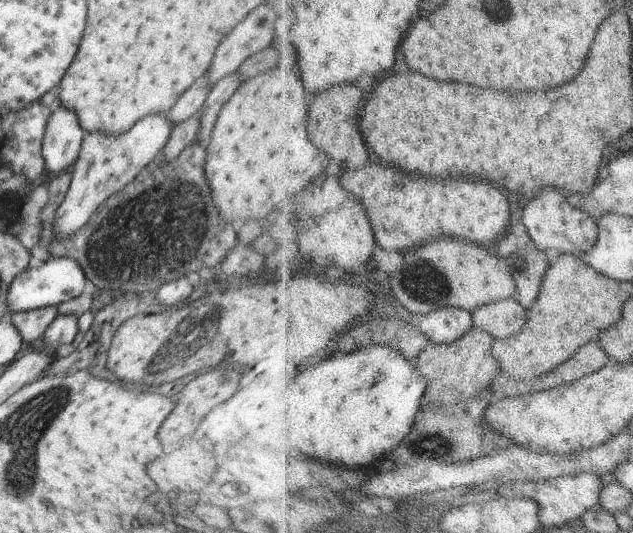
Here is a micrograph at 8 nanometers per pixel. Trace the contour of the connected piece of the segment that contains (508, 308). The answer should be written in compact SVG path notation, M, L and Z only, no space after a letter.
M517 297L484 305L473 313L474 326L487 330L497 339L507 339L520 334L529 318L529 310Z

